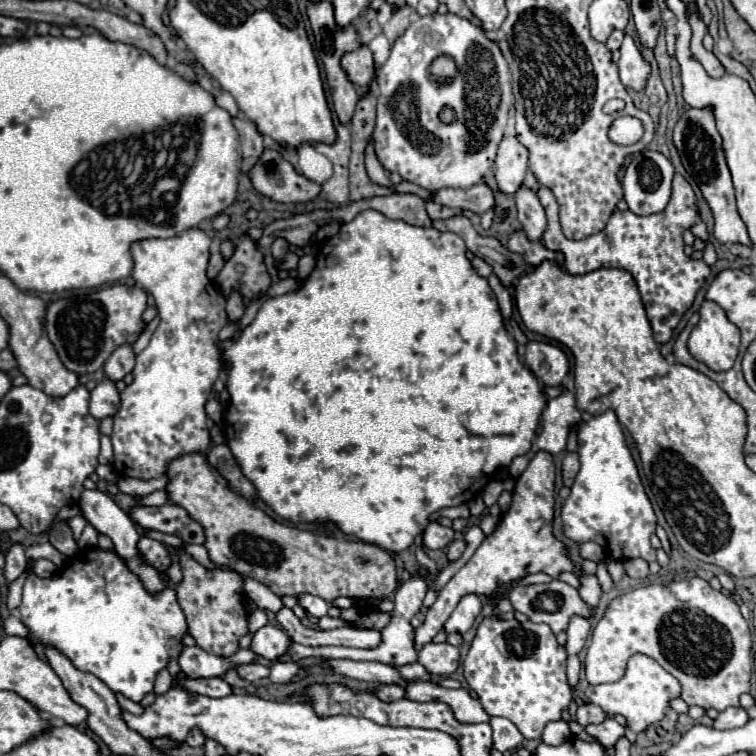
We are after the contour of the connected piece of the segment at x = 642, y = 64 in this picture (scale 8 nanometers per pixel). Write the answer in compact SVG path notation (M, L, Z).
M626 35L622 41L618 69L620 69L620 81L628 89L634 89L634 91L642 91L650 77L650 65L642 59L642 55L630 35Z

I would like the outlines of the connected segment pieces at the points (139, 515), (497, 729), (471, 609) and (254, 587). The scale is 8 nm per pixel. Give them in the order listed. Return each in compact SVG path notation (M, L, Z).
M166 503L162 507L140 507L134 505L128 511L130 519L144 529L156 529L162 533L178 535L184 543L204 543L204 527L196 523L186 509L182 509L176 503Z
M490 717L490 727L494 731L494 749L498 749L502 753L520 747L520 743L524 741L524 737L516 729L516 725L512 725L512 721L508 721L504 717Z
M474 593L464 595L460 599L458 607L454 609L454 613L450 615L450 619L444 625L446 633L454 633L456 631L456 633L464 635L472 627L474 619L480 615L480 611L482 611L482 599L480 599L480 595L474 595Z
M244 577L244 591L250 599L254 599L254 603L260 609L268 609L272 613L278 613L284 607L284 603L278 595L274 595L266 585L260 585L258 581L254 581L250 577Z

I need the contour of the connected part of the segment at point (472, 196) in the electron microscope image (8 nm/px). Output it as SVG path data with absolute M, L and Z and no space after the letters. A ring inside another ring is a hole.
M478 183L470 189L438 189L438 191L432 191L430 201L458 209L458 211L472 211L476 215L482 215L488 209L492 209L494 195L486 183Z

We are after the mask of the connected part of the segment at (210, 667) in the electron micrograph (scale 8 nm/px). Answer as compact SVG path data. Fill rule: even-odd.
M184 647L178 663L188 679L208 679L208 677L222 677L226 671L238 665L248 665L254 659L256 653L252 649L238 649L230 657L218 657L202 651L200 647Z

